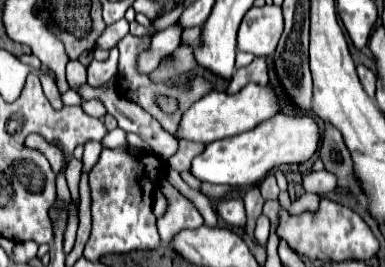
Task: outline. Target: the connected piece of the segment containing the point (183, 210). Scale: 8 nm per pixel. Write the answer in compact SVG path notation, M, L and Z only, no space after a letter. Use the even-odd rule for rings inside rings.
M160 179L160 191L168 199L168 209L166 209L164 217L158 219L158 231L160 231L162 243L170 245L172 237L176 237L176 233L180 233L180 229L196 229L196 227L204 225L204 219L198 213L198 209L168 181Z

